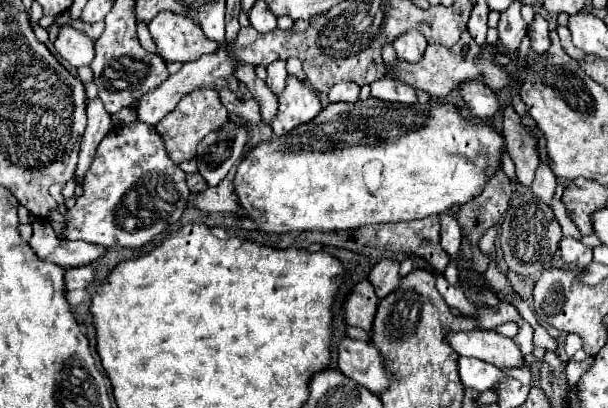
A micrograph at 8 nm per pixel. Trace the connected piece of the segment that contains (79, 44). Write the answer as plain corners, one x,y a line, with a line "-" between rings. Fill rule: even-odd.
63,26
59,38
55,40
55,50
75,68
91,66
93,48
95,48
95,40
71,26

